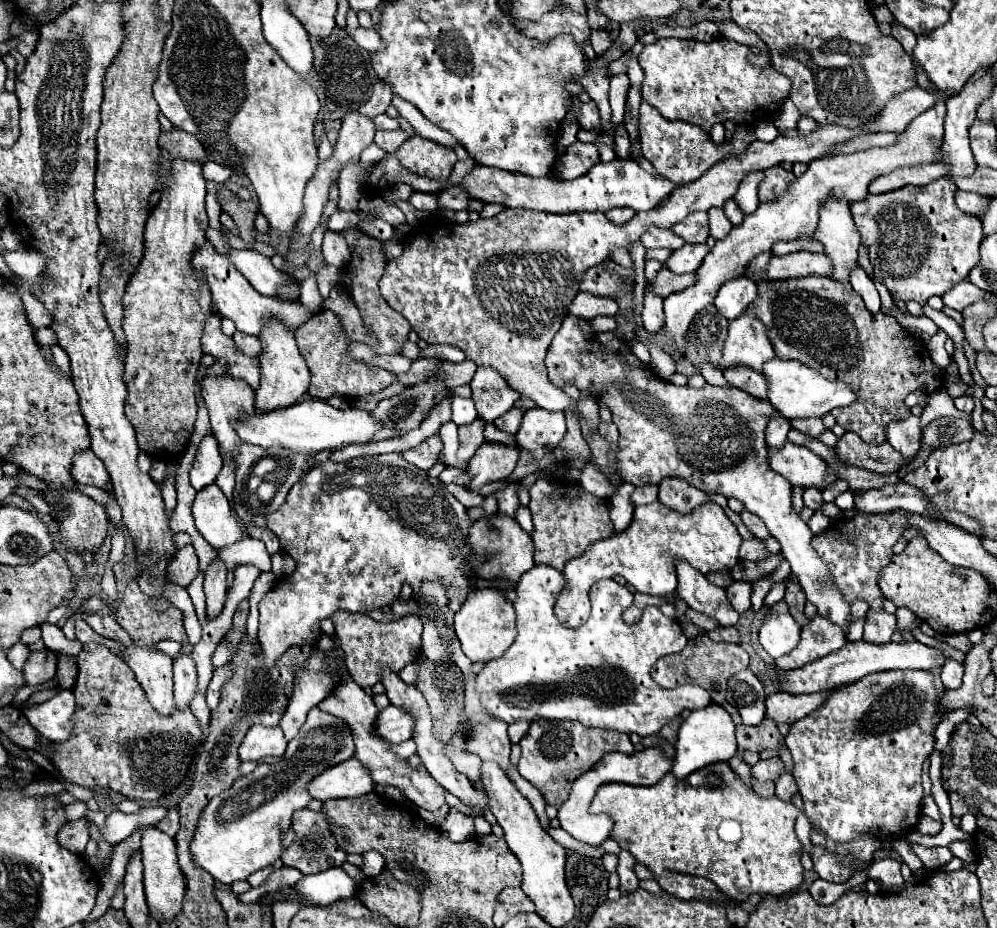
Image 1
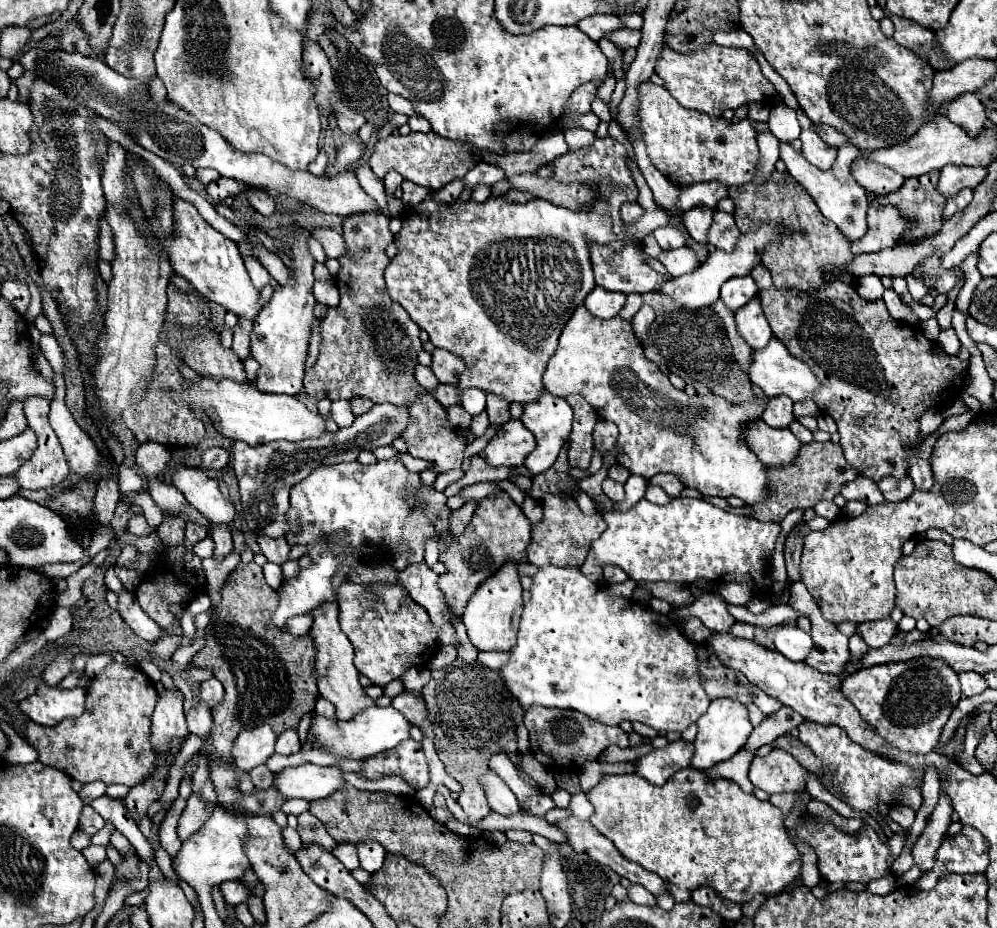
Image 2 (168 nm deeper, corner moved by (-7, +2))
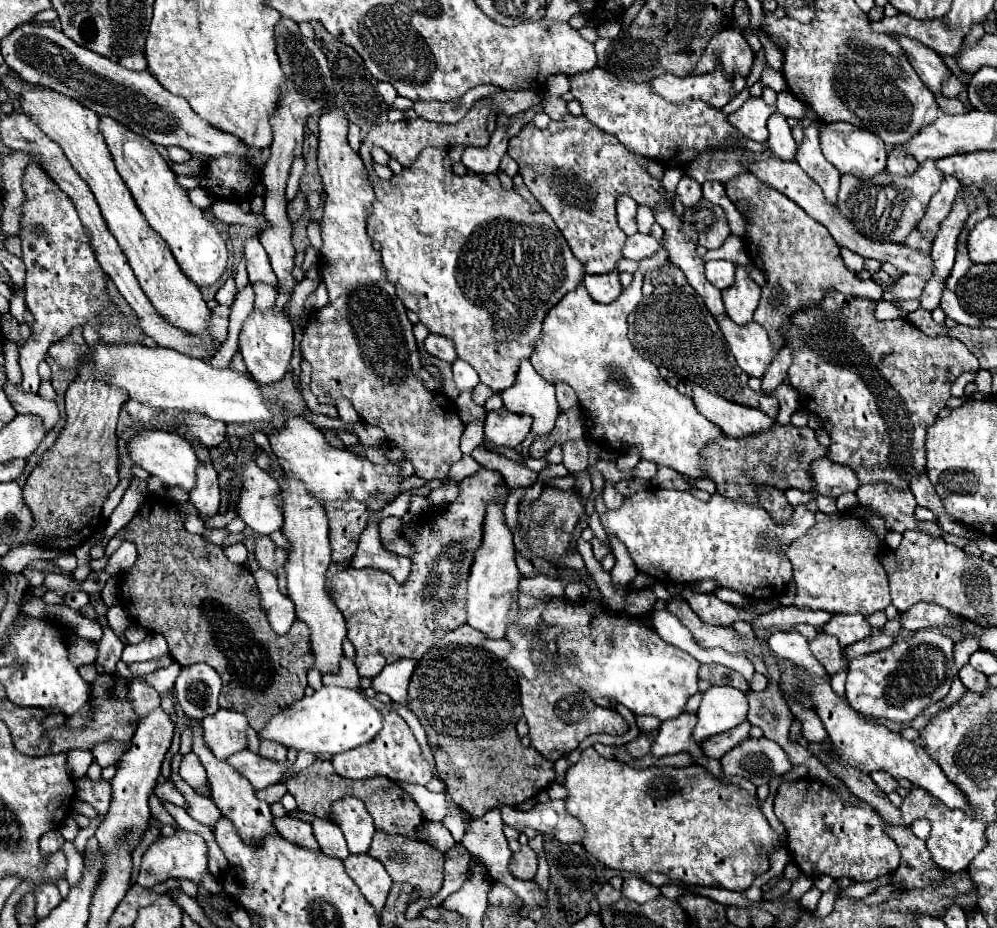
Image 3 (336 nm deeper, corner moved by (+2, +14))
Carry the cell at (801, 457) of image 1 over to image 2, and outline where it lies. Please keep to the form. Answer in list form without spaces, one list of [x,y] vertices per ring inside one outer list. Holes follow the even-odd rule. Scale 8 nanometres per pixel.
[[[764,420],[748,422],[742,438],[764,466],[792,464],[802,446],[788,428],[770,428]]]

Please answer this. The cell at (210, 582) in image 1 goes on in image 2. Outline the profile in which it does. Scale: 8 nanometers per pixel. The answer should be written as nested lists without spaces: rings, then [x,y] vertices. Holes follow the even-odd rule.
[[[212,524],[212,540],[216,544],[214,548],[214,558],[222,560],[224,556],[228,556],[232,552],[232,536],[230,536],[230,528],[228,524]]]

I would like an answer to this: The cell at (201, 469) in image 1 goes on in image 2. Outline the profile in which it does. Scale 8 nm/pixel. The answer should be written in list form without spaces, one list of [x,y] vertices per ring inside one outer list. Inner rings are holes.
[[[208,448],[204,454],[202,454],[202,468],[206,472],[214,472],[214,470],[222,470],[230,460],[230,454],[228,450],[224,448]]]

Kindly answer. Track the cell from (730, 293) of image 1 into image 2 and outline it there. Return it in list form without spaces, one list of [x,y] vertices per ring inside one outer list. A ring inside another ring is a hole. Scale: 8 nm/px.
[[[740,276],[740,278],[726,280],[726,284],[722,286],[722,292],[720,292],[720,298],[730,310],[736,312],[746,302],[750,302],[756,296],[756,292],[758,292],[758,288],[756,288],[754,280],[750,276]]]

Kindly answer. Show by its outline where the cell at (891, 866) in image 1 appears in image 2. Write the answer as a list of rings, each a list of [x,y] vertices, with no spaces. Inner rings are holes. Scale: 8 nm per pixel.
[[[928,768],[923,779],[923,787],[921,786],[921,794],[923,797],[923,803],[921,809],[916,813],[916,820],[910,828],[910,834],[908,834],[908,840],[906,844],[914,844],[916,838],[922,834],[924,826],[926,826],[926,819],[931,815],[940,796],[940,782],[938,774],[934,768]]]

